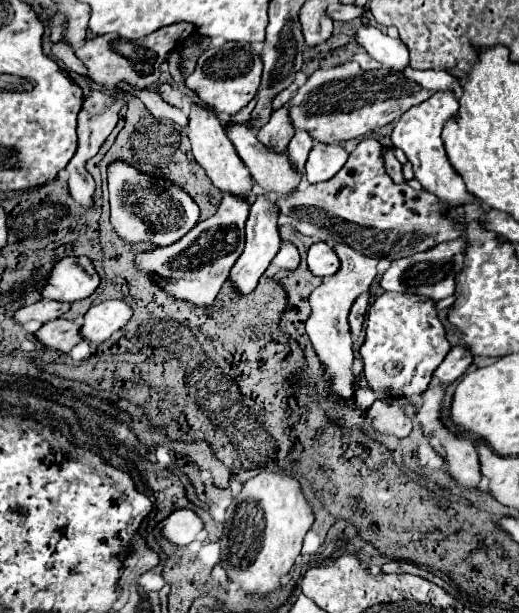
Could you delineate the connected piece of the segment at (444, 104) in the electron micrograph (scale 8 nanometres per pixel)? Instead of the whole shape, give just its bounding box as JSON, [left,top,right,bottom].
[391,92,475,210]

